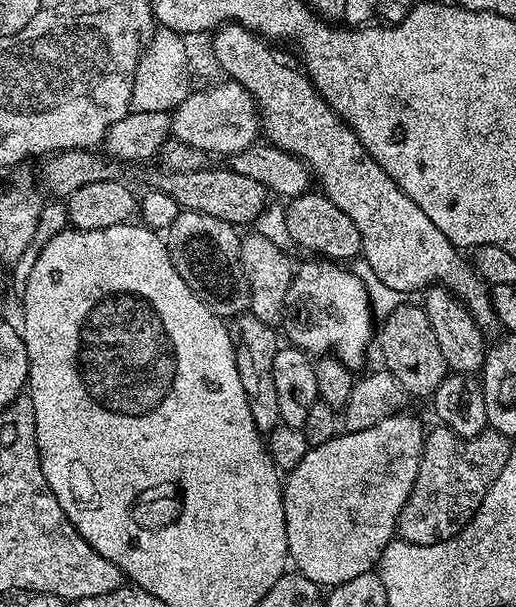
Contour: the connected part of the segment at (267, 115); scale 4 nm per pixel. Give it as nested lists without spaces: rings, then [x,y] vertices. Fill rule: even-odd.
[[[239,23],[222,24],[213,32],[211,39],[214,39],[210,43],[214,50],[214,59],[218,62],[219,69],[226,74],[223,76],[248,89],[248,93],[254,98],[260,116],[260,131],[265,142],[302,160],[310,168],[310,174],[316,180],[317,186],[318,183],[322,186],[319,187],[321,194],[326,195],[332,205],[344,209],[348,217],[352,217],[356,229],[360,229],[361,258],[366,260],[373,272],[389,288],[409,293],[418,290],[421,292],[435,285],[446,287],[465,305],[468,313],[472,313],[479,327],[489,329],[490,326],[495,326],[496,316],[488,284],[467,260],[466,263],[462,260],[463,252],[452,241],[448,241],[448,237],[444,237],[444,233],[440,233],[436,225],[432,225],[432,220],[424,214],[424,209],[420,209],[420,205],[416,205],[416,201],[412,201],[412,197],[408,197],[408,193],[404,193],[396,185],[396,181],[392,181],[392,177],[388,177],[388,173],[384,173],[384,169],[376,165],[376,161],[364,149],[358,134],[331,109],[326,98],[314,88],[313,79],[297,66],[289,67],[284,60],[277,59],[270,48],[273,46],[267,40]]]

